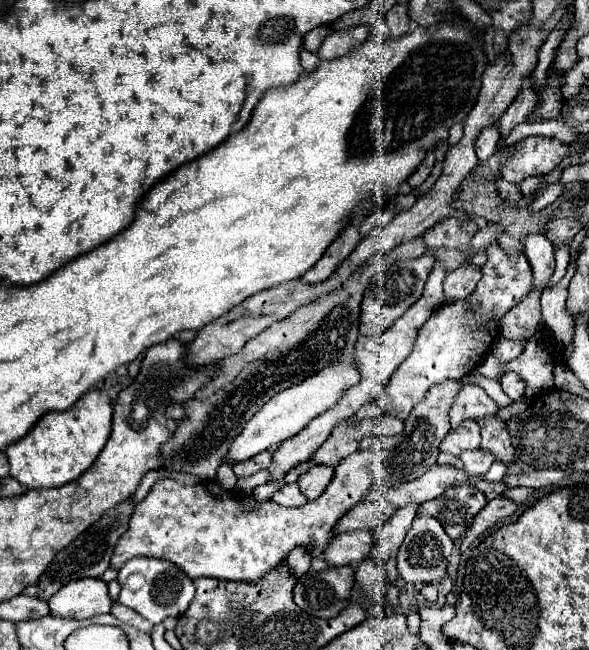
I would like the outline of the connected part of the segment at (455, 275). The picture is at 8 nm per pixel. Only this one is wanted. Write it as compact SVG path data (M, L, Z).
M464 262L464 266L457 268L447 274L443 282L443 291L446 298L458 300L458 298L466 298L474 292L478 280L480 280L480 268L470 266L470 262Z

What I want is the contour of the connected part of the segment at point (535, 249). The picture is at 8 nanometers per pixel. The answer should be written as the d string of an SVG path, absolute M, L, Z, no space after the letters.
M532 234L526 238L524 254L534 272L534 290L544 290L554 274L554 246L546 236Z

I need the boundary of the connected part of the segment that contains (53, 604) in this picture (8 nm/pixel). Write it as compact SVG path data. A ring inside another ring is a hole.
M98 578L74 580L62 586L50 600L50 614L66 620L86 620L112 608L108 586Z

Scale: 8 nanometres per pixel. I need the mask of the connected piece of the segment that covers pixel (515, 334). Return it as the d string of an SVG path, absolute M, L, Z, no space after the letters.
M534 290L518 304L514 306L502 320L500 320L500 336L506 340L520 340L524 346L526 340L538 330L538 324L542 320L540 316L540 292Z

